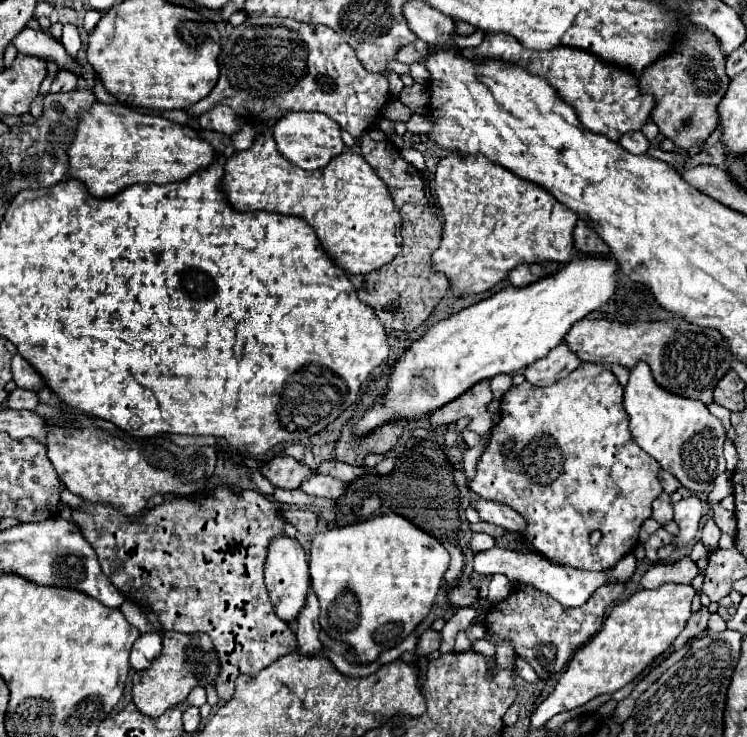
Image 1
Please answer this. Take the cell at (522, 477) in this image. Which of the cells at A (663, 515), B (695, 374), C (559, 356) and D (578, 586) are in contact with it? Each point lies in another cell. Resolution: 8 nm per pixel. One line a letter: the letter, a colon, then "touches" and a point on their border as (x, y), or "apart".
A: touches (652, 506)
B: touches (595, 362)
C: touches (554, 382)
D: touches (566, 564)

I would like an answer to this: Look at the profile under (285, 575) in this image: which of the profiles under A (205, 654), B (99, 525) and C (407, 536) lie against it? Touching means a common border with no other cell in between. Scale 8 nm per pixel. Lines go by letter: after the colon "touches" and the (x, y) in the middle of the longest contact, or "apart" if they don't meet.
A: apart
B: touches (265, 583)
C: touches (308, 571)

